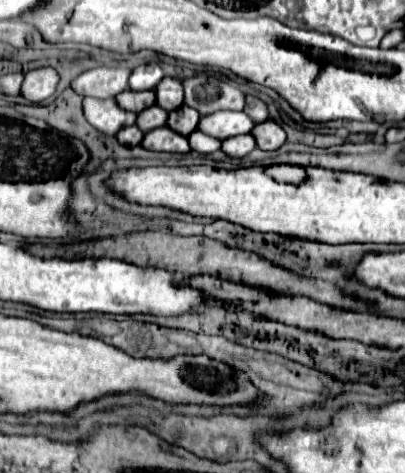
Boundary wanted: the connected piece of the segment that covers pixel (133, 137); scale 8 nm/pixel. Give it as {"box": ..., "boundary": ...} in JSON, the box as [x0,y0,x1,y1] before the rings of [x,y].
{"box":[116,126,144,146],"boundary":[[[128,126],[128,128],[122,128],[116,134],[116,138],[124,146],[138,146],[142,142],[142,138],[144,138],[144,132],[138,130],[138,126]]]}

